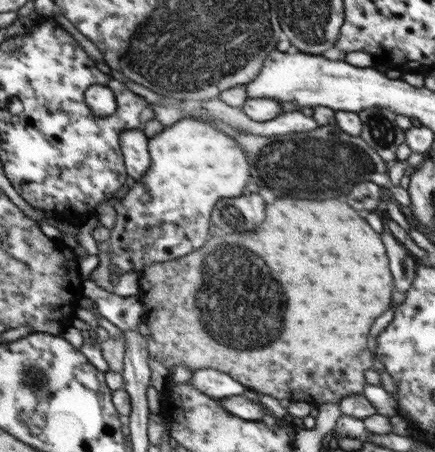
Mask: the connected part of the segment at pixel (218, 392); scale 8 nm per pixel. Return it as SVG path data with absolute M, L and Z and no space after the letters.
M197 369L191 373L189 383L198 388L205 396L222 399L241 395L245 390L242 384L233 380L228 374L215 369Z

